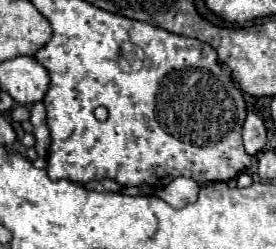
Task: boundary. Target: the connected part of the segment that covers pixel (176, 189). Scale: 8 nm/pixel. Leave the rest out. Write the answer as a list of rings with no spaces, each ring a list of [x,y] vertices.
[[[176,177],[166,187],[162,187],[156,195],[164,199],[174,209],[182,209],[188,203],[194,203],[198,199],[200,185],[188,177]]]

